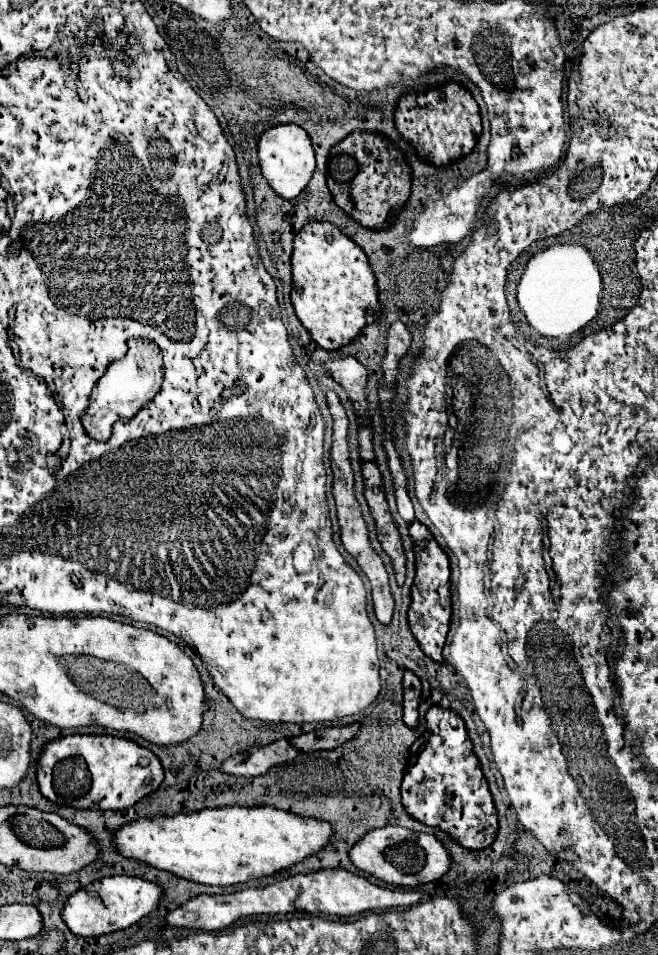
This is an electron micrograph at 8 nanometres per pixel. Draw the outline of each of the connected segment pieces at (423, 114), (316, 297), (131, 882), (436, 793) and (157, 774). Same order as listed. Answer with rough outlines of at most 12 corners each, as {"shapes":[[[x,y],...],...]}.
{"shapes":[[[458,82],[408,92],[396,128],[436,166],[470,154],[478,104]],[[330,222],[294,236],[290,300],[324,350],[378,318],[366,254]],[[108,876],[68,896],[76,936],[124,930],[156,910],[162,888]],[[454,710],[426,712],[404,810],[462,848],[498,834],[488,782]],[[118,736],[42,748],[40,792],[122,810],[156,790],[156,754]]]}

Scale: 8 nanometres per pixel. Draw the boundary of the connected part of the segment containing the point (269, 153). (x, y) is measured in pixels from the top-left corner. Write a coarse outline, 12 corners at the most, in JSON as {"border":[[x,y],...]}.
{"border":[[296,124],[260,134],[258,160],[270,188],[296,198],[316,168]]}

